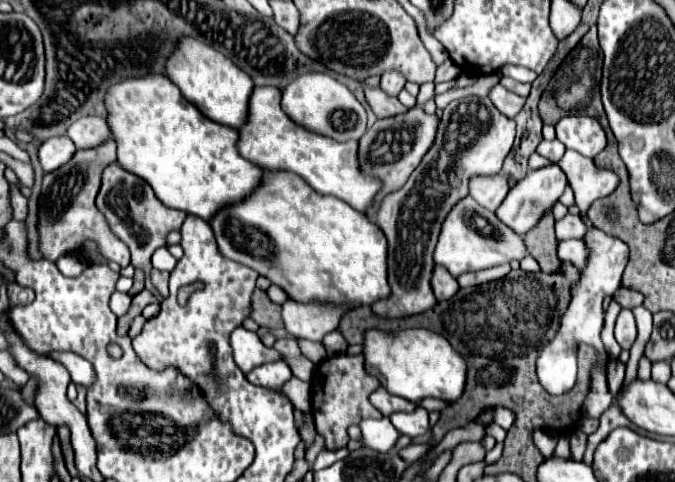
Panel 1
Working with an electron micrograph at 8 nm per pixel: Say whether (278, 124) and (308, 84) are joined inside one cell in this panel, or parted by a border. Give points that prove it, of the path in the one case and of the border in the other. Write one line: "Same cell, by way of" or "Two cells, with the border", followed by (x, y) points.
Two cells, with the border (281, 91), (282, 110), (292, 122), (299, 124), (302, 128), (306, 128), (306, 130), (333, 138), (338, 142), (358, 141)

